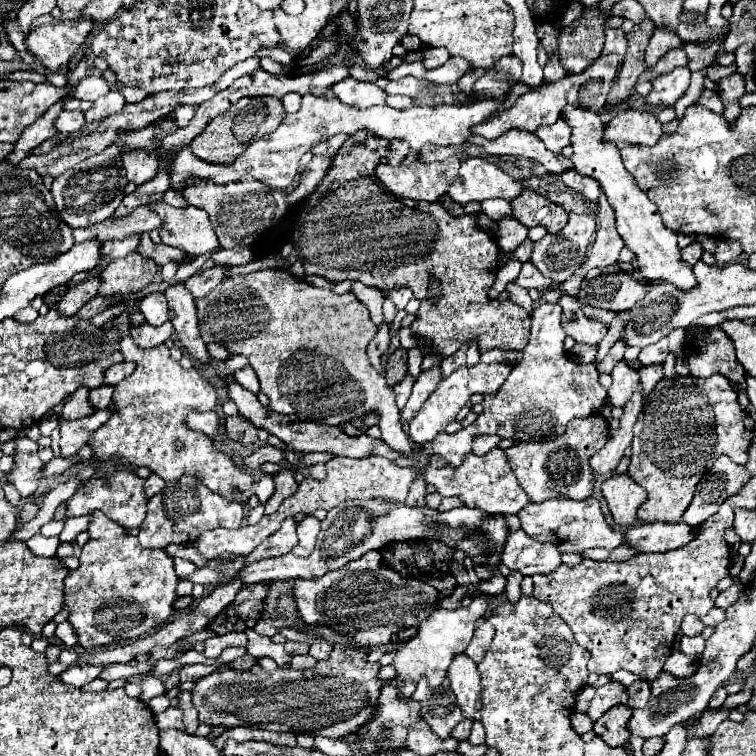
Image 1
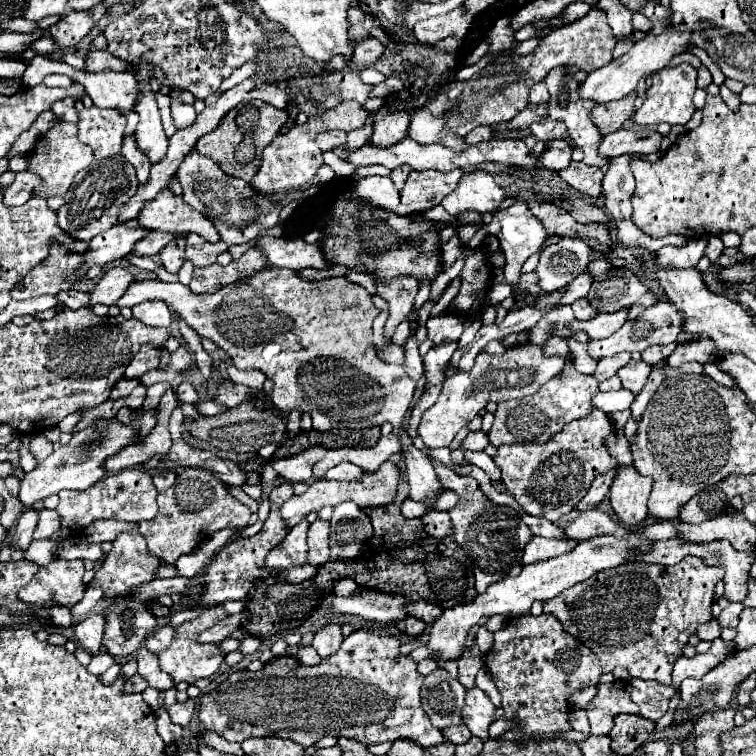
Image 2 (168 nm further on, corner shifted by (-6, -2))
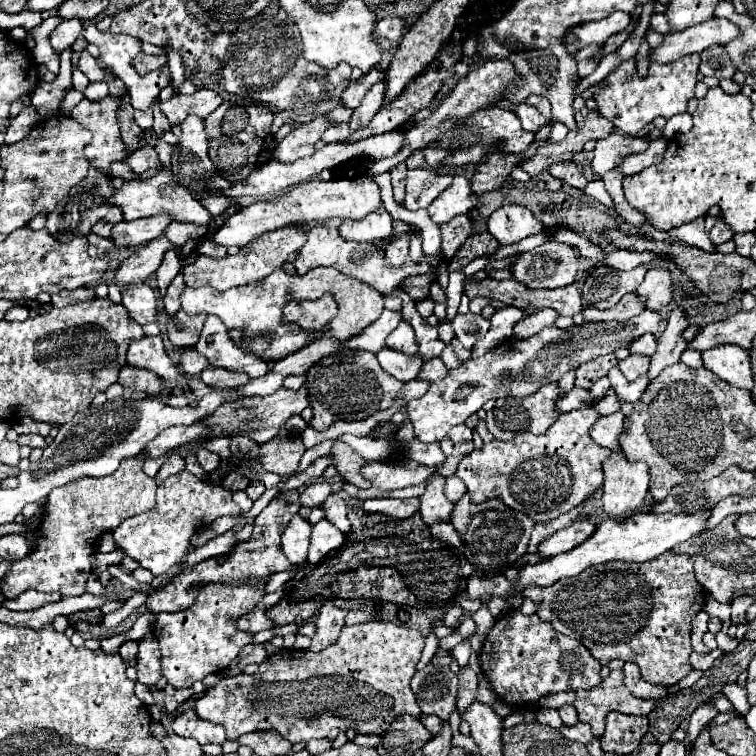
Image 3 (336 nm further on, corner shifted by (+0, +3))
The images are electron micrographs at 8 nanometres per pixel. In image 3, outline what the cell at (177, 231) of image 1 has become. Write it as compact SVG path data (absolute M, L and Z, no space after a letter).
M158 138L154 146L161 163L163 170L160 170L154 177L146 178L146 180L130 180L126 182L120 190L116 190L116 194L110 198L112 206L118 206L124 214L126 222L138 220L138 218L148 218L148 216L156 216L160 212L172 212L174 218L178 222L194 222L194 224L210 224L210 212L196 202L188 190L180 184L174 184L173 175L170 172L172 168L172 151L173 146Z

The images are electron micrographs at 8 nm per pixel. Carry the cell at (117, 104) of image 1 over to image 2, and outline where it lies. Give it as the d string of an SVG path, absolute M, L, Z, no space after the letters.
M84 109L78 121L78 137L82 143L90 145L96 159L106 159L120 153L122 131L126 127L126 117L116 109Z

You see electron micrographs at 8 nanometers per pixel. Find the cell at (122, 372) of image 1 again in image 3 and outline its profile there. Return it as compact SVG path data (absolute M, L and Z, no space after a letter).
M144 336L140 340L130 342L128 348L128 364L134 368L146 368L156 372L160 378L172 382L184 378L184 374L170 362L164 352L160 336Z

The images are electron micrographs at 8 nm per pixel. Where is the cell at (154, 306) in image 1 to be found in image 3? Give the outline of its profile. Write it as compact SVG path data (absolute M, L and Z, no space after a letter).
M146 282L122 288L122 306L128 310L130 318L142 326L158 320L156 294Z

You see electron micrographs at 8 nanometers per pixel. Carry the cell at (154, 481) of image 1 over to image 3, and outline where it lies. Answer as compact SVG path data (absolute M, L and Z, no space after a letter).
M178 452L170 454L170 456L166 458L166 462L162 464L162 468L158 470L158 474L156 474L156 484L162 484L168 476L178 474L178 472L182 472L182 470L184 470L184 458L182 458Z

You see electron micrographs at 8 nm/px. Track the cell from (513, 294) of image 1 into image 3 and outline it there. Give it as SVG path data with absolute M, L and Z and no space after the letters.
M510 204L510 206L498 208L490 216L488 230L500 244L514 244L526 236L540 232L542 224L534 218L534 214L528 208Z

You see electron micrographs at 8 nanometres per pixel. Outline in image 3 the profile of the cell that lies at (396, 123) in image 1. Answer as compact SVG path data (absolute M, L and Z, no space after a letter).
M318 116L316 120L308 122L308 124L300 124L296 126L278 146L276 150L276 158L280 162L294 162L296 158L304 158L316 152L315 144L320 140L322 132L332 126L332 122L324 120L322 116Z

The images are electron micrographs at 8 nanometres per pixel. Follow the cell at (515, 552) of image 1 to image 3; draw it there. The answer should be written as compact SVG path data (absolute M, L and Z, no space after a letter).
M582 520L582 522L574 522L572 526L558 530L554 536L550 536L548 540L544 540L540 544L538 554L542 556L554 556L554 554L564 554L566 550L572 550L574 546L582 544L582 540L590 538L590 534L594 534L596 524Z

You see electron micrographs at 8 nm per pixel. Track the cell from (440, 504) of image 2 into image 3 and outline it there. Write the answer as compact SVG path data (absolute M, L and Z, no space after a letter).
M450 476L450 478L446 480L446 488L444 488L444 492L446 492L446 496L448 496L452 502L456 502L458 498L462 498L462 496L466 494L466 484L464 484L460 478Z

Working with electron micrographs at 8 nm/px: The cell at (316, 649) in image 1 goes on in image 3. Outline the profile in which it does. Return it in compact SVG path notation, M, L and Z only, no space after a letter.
M326 602L322 608L320 608L320 614L318 614L318 620L316 620L316 636L312 638L312 646L310 650L312 652L320 652L324 650L326 646L334 644L342 626L344 626L344 616L346 616L346 610L338 608L336 604L332 602Z

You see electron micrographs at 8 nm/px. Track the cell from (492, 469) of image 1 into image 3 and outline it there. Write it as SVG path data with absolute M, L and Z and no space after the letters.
M314 482L310 484L302 494L300 494L300 502L302 506L308 506L308 508L314 508L314 506L320 506L328 496L330 496L330 484L326 482Z

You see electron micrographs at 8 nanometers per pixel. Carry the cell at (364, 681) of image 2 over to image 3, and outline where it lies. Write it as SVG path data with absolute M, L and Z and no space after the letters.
M390 622L344 626L336 644L324 648L322 652L282 650L260 664L258 672L252 676L238 674L232 678L222 678L214 688L208 688L196 700L194 708L202 720L222 724L228 740L238 740L246 732L270 728L278 730L292 744L308 742L312 738L326 738L332 728L356 728L360 734L384 734L396 716L404 712L420 716L418 702L410 690L410 678L416 672L422 648L424 636L412 628Z

